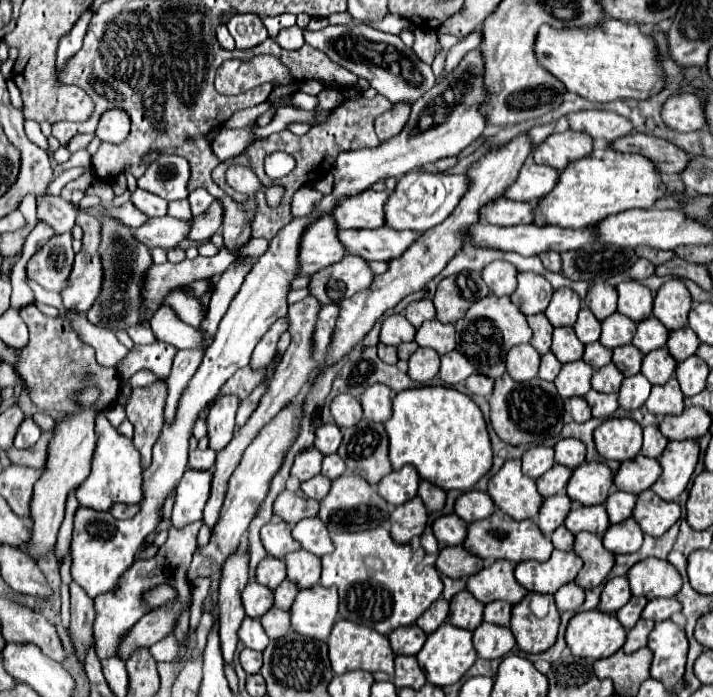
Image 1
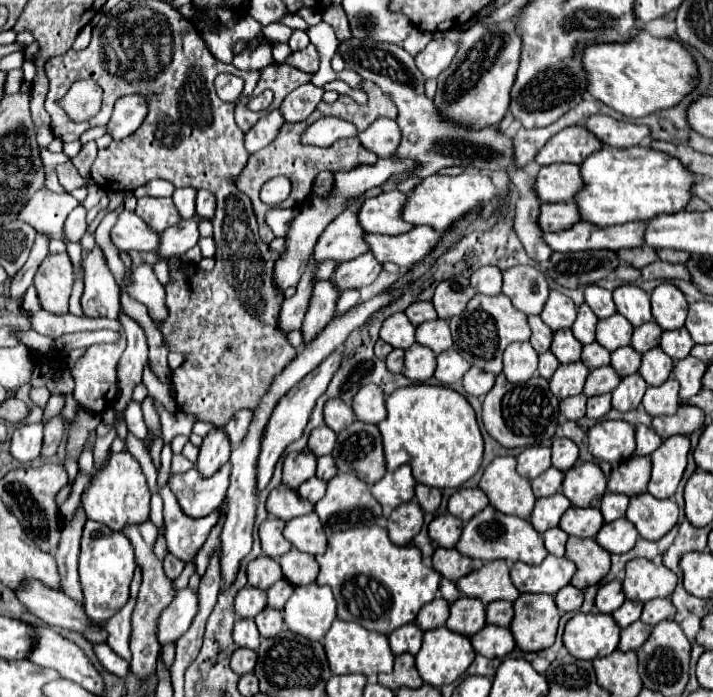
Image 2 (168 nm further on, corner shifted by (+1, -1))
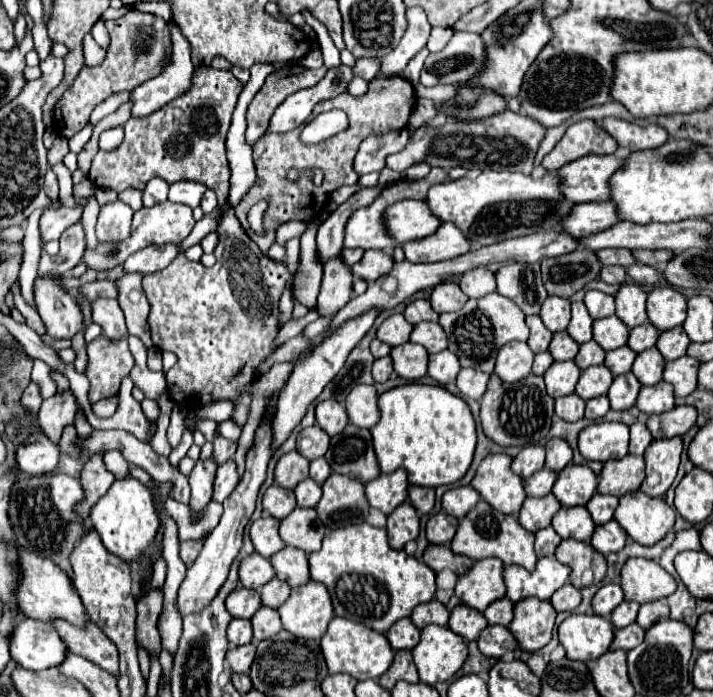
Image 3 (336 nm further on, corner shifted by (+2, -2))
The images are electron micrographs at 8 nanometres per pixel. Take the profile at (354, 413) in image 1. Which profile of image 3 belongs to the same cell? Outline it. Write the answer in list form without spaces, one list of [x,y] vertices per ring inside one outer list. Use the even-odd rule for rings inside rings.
[[[320,401],[316,405],[316,423],[328,433],[336,435],[348,425],[344,405],[338,401]]]

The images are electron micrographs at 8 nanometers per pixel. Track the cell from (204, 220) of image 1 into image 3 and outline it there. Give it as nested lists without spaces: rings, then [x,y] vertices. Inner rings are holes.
[[[168,243],[168,247],[146,247],[144,251],[136,251],[136,255],[130,255],[124,263],[124,269],[126,273],[140,271],[142,275],[150,275],[168,267],[178,253],[180,243]]]

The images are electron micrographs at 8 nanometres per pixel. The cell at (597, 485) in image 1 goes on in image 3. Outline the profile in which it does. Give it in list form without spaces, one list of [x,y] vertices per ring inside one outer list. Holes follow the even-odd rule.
[[[568,465],[560,471],[552,493],[562,505],[574,507],[586,505],[588,499],[592,499],[592,495],[596,493],[596,489],[598,477],[588,465]]]

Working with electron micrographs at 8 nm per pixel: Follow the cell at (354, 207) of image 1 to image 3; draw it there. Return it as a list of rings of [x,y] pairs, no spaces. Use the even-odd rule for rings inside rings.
[[[404,199],[400,203],[386,207],[384,227],[392,233],[392,239],[400,245],[406,241],[432,235],[440,227],[440,219],[436,219],[428,211],[424,201]]]

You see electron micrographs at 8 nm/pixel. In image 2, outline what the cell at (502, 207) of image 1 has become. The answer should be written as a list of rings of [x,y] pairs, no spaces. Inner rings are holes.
[[[559,202],[559,204],[543,204],[539,224],[543,232],[561,232],[569,230],[581,222],[581,214],[575,202]]]

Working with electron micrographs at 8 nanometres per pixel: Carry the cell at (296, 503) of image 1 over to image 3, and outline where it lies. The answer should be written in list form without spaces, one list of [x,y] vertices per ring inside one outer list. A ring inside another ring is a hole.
[[[272,485],[266,489],[266,493],[262,497],[262,505],[264,505],[264,511],[270,513],[272,517],[284,519],[296,509],[298,503],[296,503],[292,491],[288,491],[280,485]]]

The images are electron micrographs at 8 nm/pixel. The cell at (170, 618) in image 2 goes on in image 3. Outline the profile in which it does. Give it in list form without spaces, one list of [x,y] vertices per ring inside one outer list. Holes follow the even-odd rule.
[[[266,421],[256,431],[256,445],[254,445],[254,449],[248,451],[246,471],[244,471],[240,483],[232,491],[232,495],[224,501],[224,513],[222,513],[222,519],[220,519],[218,527],[204,541],[202,553],[198,555],[194,565],[188,569],[186,579],[182,581],[182,585],[178,589],[176,607],[178,607],[180,615],[192,615],[192,611],[202,611],[216,597],[216,591],[220,591],[220,587],[224,585],[224,581],[228,577],[228,571],[230,571],[230,565],[232,565],[234,557],[238,555],[238,551],[242,547],[242,533],[244,533],[246,523],[250,521],[250,515],[254,513],[254,503],[256,503],[258,489],[266,479],[266,467],[268,467],[268,461],[272,457],[270,441],[272,441],[272,427],[270,427],[270,421]]]

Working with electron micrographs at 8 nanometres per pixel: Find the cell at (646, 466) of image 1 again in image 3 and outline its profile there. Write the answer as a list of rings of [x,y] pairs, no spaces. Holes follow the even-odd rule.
[[[626,455],[618,461],[606,461],[602,475],[600,475],[600,493],[610,493],[616,497],[622,497],[626,493],[632,493],[640,489],[644,481],[644,459],[636,455]]]

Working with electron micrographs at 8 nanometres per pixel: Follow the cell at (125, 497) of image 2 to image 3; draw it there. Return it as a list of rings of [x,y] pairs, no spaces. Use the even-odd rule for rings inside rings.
[[[134,477],[116,479],[112,483],[108,493],[104,497],[100,497],[98,503],[92,507],[90,523],[102,537],[104,547],[124,561],[132,561],[132,559],[138,559],[144,553],[148,553],[148,549],[154,541],[154,535],[160,527],[160,521],[158,521],[154,505],[152,505],[150,491]]]

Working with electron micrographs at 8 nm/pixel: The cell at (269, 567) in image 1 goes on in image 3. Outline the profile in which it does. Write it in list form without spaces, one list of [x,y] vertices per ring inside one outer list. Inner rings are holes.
[[[252,553],[240,563],[240,583],[250,589],[260,589],[274,577],[274,567],[262,555]]]

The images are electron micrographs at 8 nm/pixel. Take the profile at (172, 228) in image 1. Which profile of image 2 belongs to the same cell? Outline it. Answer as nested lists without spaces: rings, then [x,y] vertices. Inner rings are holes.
[[[123,210],[117,216],[115,226],[111,228],[111,242],[123,252],[149,252],[157,248],[157,234],[149,234],[149,230],[145,230],[145,222],[141,222],[141,218],[137,218],[135,212]]]

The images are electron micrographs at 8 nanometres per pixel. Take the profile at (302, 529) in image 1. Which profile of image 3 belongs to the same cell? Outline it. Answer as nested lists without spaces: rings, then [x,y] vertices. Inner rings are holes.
[[[296,507],[280,525],[280,537],[286,545],[310,553],[320,551],[320,543],[324,539],[324,523],[314,509]]]

